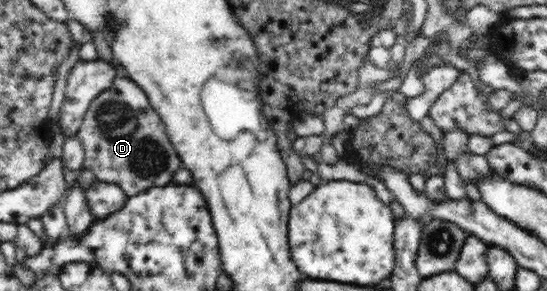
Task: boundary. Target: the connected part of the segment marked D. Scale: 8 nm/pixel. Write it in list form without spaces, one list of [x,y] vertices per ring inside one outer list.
[[[124,75],[117,77],[109,89],[92,101],[77,137],[85,152],[82,168],[91,169],[99,181],[119,184],[127,197],[151,186],[173,183],[174,171],[182,167],[169,143],[165,124],[150,107],[146,93]]]

